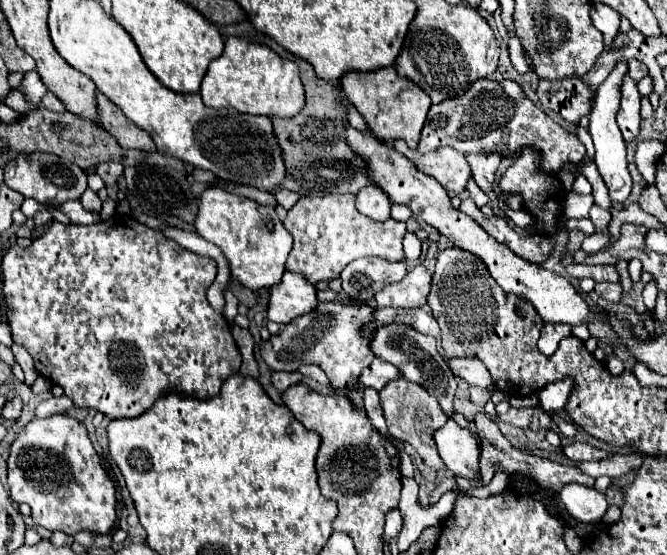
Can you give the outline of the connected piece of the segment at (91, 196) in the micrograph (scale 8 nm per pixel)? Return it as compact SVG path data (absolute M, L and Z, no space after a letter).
M90 189L82 195L80 203L84 205L86 211L92 211L92 213L100 213L100 209L102 209L102 201L100 201L100 197L98 197L94 191L90 191Z

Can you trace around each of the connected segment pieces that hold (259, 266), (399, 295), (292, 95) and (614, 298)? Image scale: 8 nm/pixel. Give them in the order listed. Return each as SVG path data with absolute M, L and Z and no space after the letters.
M208 187L200 197L200 211L194 221L196 233L214 243L230 265L232 277L252 291L272 289L282 281L286 259L292 249L292 237L278 219L274 207L260 205L252 199L224 191L222 187Z
M416 265L400 283L392 283L374 295L378 307L420 307L426 303L432 275L424 265Z
M230 37L226 41L224 53L214 63L210 63L202 79L200 95L208 107L230 107L240 113L266 117L294 117L304 105L304 87L298 65L278 57L266 45L248 43L240 37Z
M596 283L594 291L596 291L600 297L604 297L606 301L613 303L619 302L623 294L620 283Z

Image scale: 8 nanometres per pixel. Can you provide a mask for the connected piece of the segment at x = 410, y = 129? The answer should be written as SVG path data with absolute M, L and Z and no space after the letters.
M384 67L368 73L350 71L342 77L342 91L348 101L358 109L364 117L368 129L384 143L394 143L396 139L404 139L410 149L418 147L420 131L426 121L426 113L430 109L430 97L414 85L410 79L400 77L394 67Z

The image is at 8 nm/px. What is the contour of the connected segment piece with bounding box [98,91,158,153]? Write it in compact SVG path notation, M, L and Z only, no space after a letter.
M98 91L98 109L100 109L100 119L104 129L116 137L116 141L124 147L124 149L140 149L146 153L158 153L154 141L150 139L150 135L136 127L110 99L106 99L100 91Z

